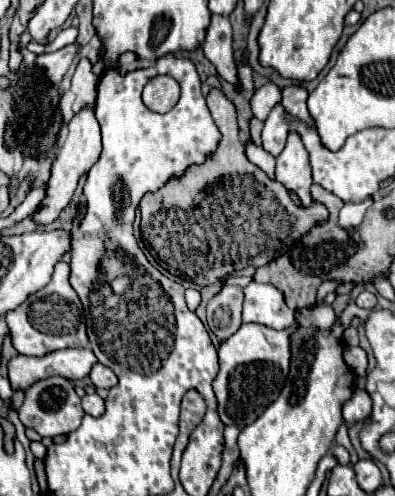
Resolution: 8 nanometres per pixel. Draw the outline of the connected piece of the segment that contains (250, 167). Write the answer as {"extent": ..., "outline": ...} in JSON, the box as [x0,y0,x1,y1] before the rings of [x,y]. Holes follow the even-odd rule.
{"extent":[139,88,327,286],"outline":[[[211,88],[207,106],[223,134],[217,150],[201,166],[189,166],[183,178],[171,178],[159,192],[145,194],[139,204],[143,214],[141,234],[159,266],[199,286],[211,286],[233,270],[247,268],[251,258],[259,252],[269,250],[269,258],[285,254],[309,232],[309,226],[327,218],[327,212],[317,202],[309,208],[295,206],[281,184],[247,160],[243,154],[245,144],[239,140],[235,106],[219,88]],[[223,174],[233,176],[221,178]],[[225,226],[231,226],[231,230]]]}

